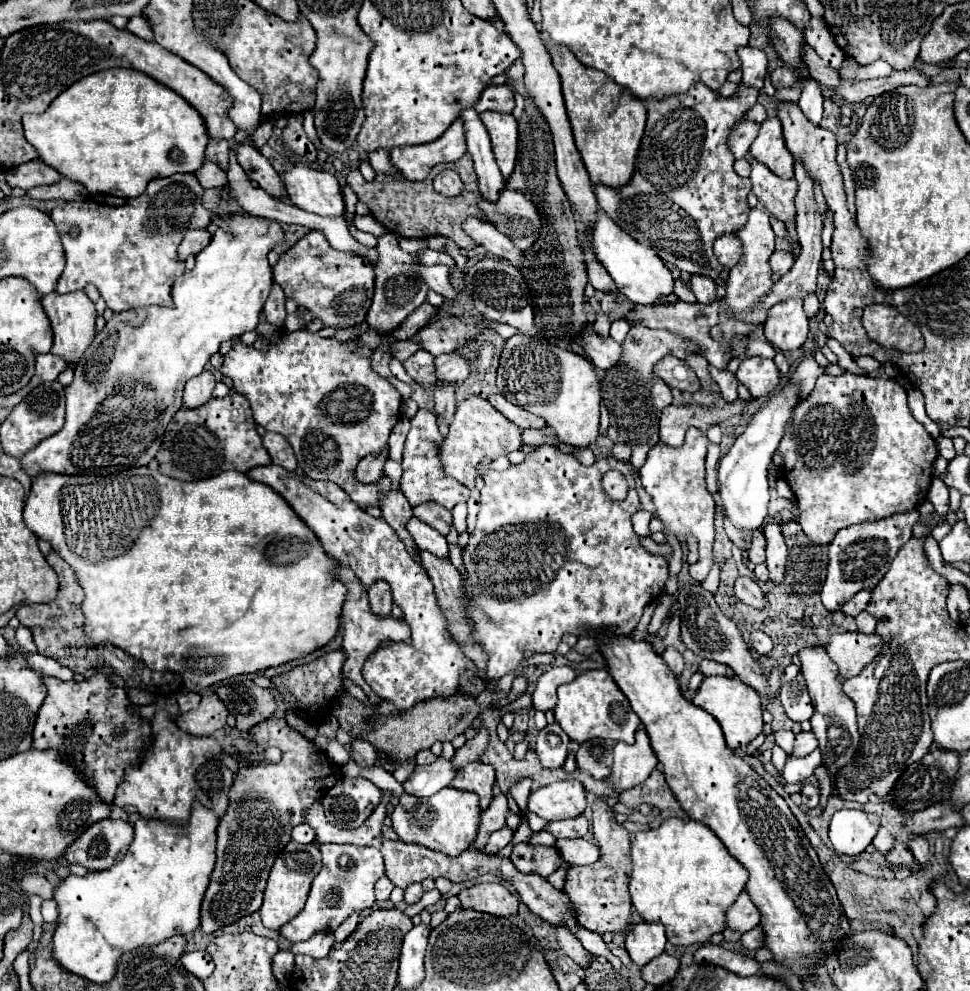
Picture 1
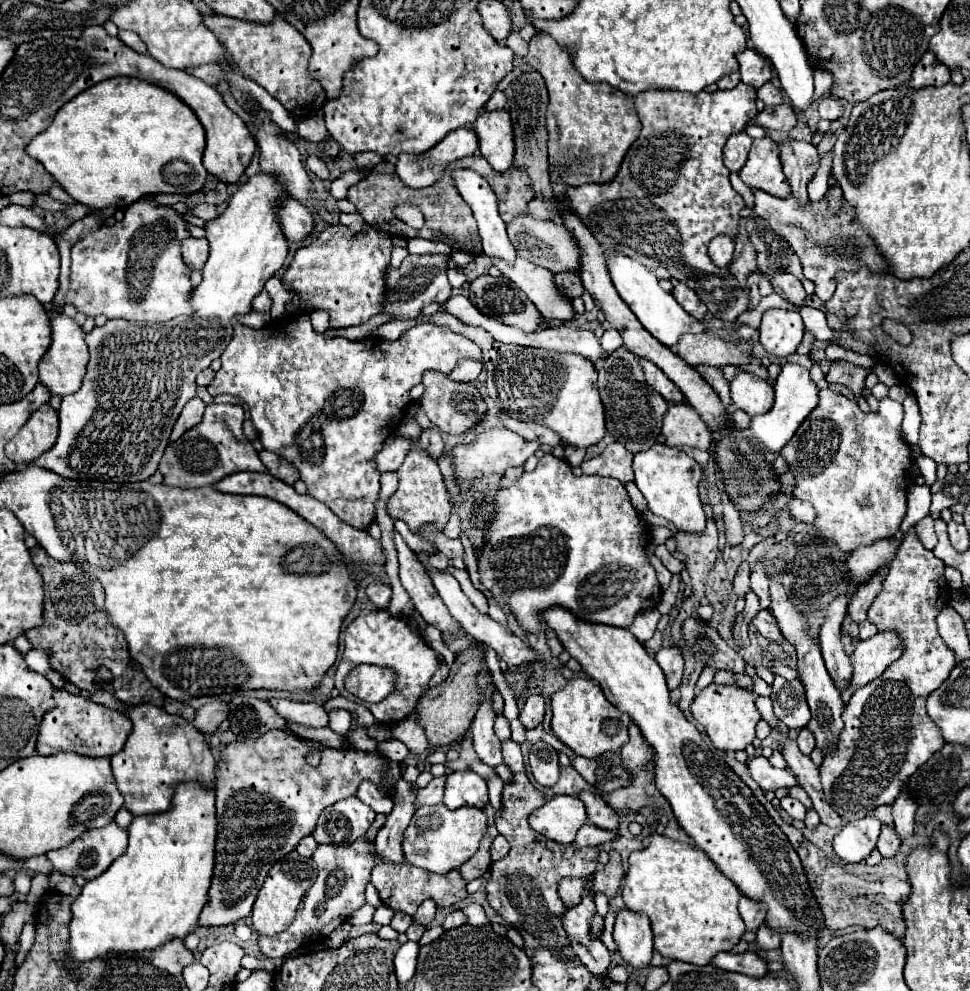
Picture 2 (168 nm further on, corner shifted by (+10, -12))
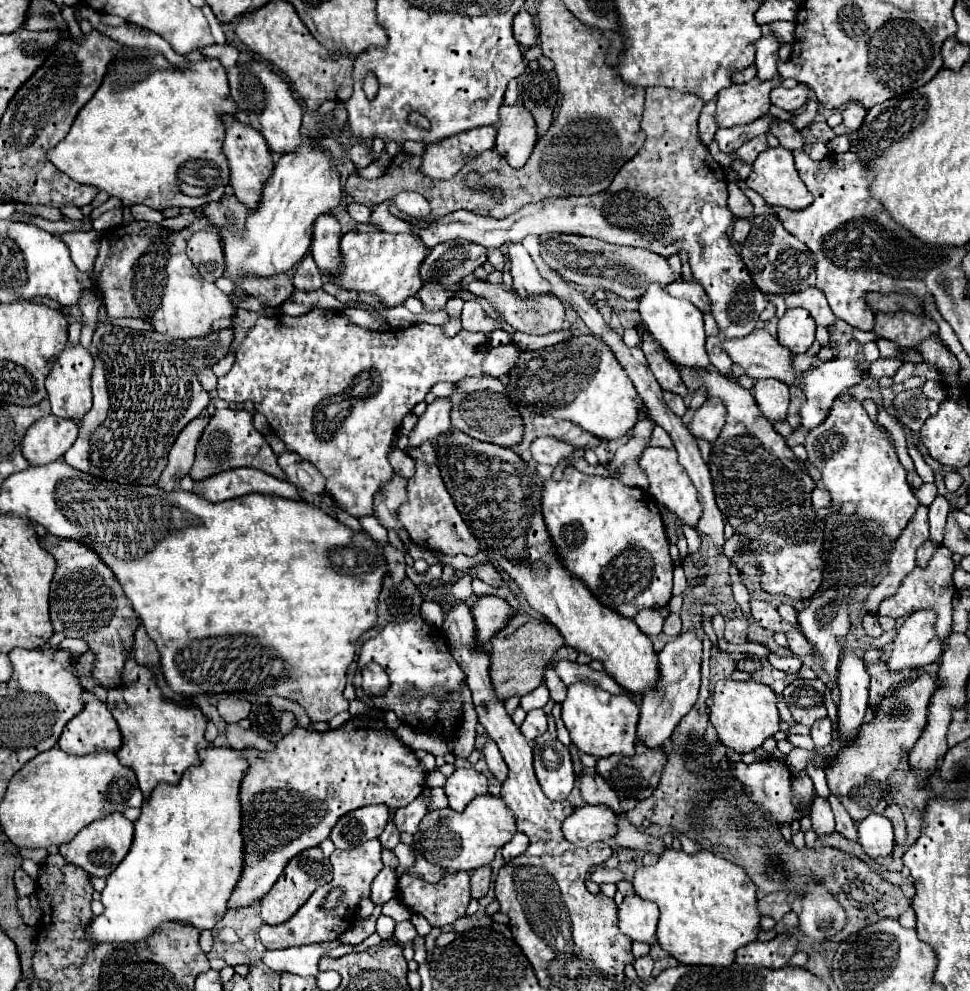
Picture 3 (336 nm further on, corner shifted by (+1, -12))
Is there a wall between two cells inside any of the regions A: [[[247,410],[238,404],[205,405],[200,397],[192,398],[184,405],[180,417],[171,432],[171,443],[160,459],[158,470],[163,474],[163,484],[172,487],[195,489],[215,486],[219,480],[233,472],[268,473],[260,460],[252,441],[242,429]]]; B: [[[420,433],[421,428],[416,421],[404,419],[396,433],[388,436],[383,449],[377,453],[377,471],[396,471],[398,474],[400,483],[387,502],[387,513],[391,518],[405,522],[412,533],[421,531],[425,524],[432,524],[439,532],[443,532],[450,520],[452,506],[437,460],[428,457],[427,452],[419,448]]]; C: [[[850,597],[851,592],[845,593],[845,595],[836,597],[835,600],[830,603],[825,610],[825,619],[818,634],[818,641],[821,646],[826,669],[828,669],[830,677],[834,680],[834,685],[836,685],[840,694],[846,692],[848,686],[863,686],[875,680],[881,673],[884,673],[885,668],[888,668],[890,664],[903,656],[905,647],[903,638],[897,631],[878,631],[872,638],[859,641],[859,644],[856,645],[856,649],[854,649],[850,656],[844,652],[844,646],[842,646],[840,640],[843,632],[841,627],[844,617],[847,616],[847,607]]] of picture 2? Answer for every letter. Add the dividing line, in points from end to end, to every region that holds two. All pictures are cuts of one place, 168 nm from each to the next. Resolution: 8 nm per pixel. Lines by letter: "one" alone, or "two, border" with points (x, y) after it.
A: two, border (206, 405), (199, 422), (171, 443)
B: two, border (396, 433), (407, 438), (412, 443), (412, 447), (404, 456), (397, 471)
C: two, border (850, 656), (852, 666), (851, 684)

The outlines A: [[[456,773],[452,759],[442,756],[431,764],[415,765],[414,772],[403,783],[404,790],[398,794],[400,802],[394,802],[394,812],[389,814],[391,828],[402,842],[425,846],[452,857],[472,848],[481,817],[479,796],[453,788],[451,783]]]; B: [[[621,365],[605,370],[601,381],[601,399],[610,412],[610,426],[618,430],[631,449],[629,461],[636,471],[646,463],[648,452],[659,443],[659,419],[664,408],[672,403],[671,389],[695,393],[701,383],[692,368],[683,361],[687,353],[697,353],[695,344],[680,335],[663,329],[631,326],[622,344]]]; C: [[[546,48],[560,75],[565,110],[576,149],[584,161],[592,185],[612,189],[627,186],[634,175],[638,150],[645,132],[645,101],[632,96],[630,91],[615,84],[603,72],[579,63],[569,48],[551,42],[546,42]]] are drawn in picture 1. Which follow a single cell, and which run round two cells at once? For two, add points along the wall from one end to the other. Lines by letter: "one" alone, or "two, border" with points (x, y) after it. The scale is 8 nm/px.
A: two, border (450, 785), (446, 785), (427, 796), (414, 795), (403, 790)
B: two, border (682, 359), (676, 355), (667, 354), (652, 367), (652, 372), (671, 388)
C: one

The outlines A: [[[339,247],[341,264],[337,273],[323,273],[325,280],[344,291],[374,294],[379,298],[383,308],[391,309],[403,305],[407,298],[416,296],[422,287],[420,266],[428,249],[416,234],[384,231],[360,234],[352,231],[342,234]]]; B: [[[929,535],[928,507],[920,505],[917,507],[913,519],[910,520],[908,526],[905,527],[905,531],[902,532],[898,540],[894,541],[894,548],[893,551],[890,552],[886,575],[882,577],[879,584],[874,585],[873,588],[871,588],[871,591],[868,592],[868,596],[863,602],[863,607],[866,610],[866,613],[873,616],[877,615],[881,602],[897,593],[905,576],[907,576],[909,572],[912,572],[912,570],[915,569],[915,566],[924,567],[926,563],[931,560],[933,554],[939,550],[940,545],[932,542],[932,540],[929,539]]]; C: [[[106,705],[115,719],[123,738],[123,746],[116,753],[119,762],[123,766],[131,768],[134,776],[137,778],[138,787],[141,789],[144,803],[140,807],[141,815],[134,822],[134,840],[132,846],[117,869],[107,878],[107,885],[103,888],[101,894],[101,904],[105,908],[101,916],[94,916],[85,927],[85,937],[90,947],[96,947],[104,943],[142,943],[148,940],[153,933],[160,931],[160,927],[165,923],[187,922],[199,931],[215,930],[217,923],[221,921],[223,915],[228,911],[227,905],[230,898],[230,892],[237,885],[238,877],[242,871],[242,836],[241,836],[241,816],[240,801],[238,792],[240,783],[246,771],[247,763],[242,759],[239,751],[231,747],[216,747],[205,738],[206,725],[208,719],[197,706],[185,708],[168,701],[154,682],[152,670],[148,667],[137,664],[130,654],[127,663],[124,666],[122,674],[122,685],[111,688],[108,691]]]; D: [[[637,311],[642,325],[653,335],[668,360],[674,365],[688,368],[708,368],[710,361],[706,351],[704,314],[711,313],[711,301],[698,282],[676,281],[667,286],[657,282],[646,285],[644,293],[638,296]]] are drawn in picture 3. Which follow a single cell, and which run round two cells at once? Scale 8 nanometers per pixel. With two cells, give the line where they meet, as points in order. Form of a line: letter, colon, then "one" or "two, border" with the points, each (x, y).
A: one
B: two, border (928, 539), (915, 551), (916, 565)
C: two, border (212, 745), (199, 752), (200, 763), (192, 765), (177, 784), (160, 783), (144, 801)
D: two, border (664, 286), (664, 289), (669, 294), (688, 299), (703, 314)

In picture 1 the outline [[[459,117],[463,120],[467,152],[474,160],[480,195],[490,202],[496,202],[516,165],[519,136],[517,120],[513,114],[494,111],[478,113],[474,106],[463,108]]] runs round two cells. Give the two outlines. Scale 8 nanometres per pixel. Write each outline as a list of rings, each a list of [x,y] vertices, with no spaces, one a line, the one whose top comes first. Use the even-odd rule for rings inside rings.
[[[474,106],[463,108],[459,117],[463,120],[467,152],[474,160],[480,195],[490,202],[496,202],[498,194],[505,189],[505,180],[496,163],[490,135]]]
[[[494,111],[480,113],[480,120],[490,135],[493,154],[500,173],[504,180],[508,181],[517,159],[519,136],[517,120],[513,114],[499,114]]]

